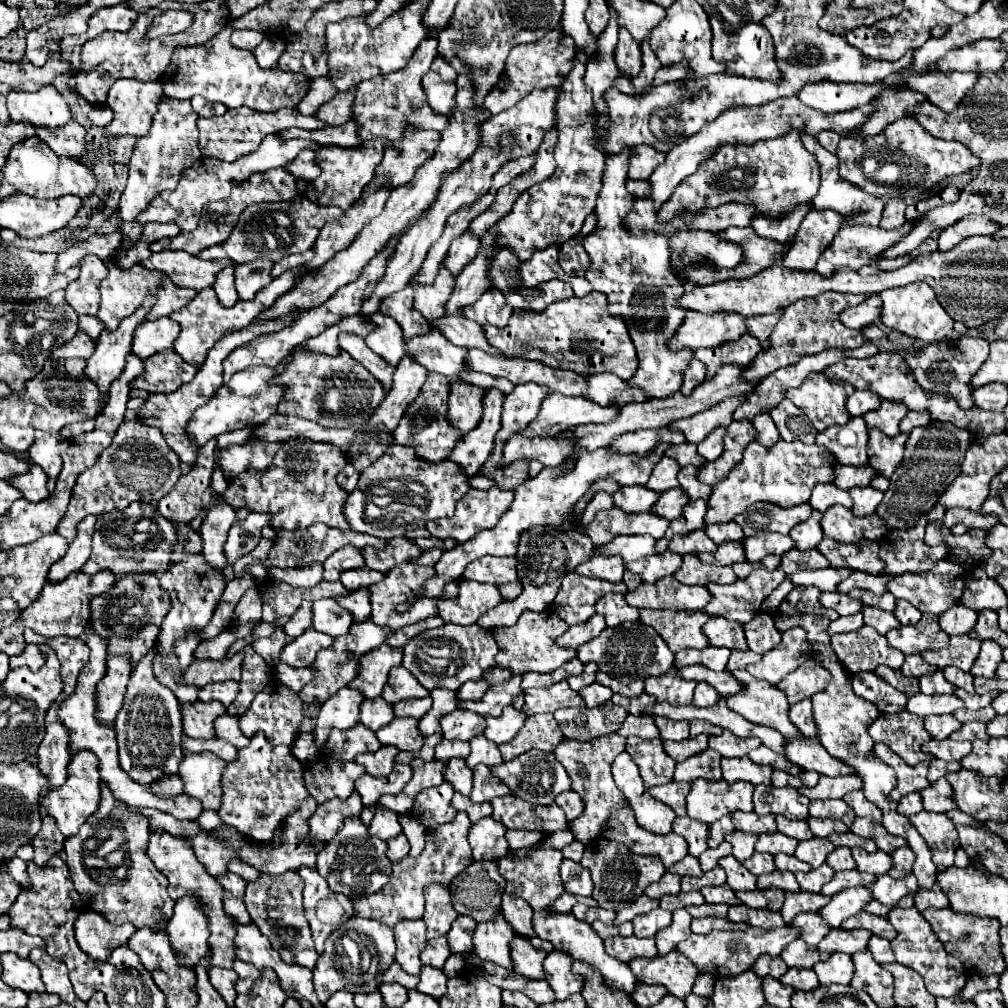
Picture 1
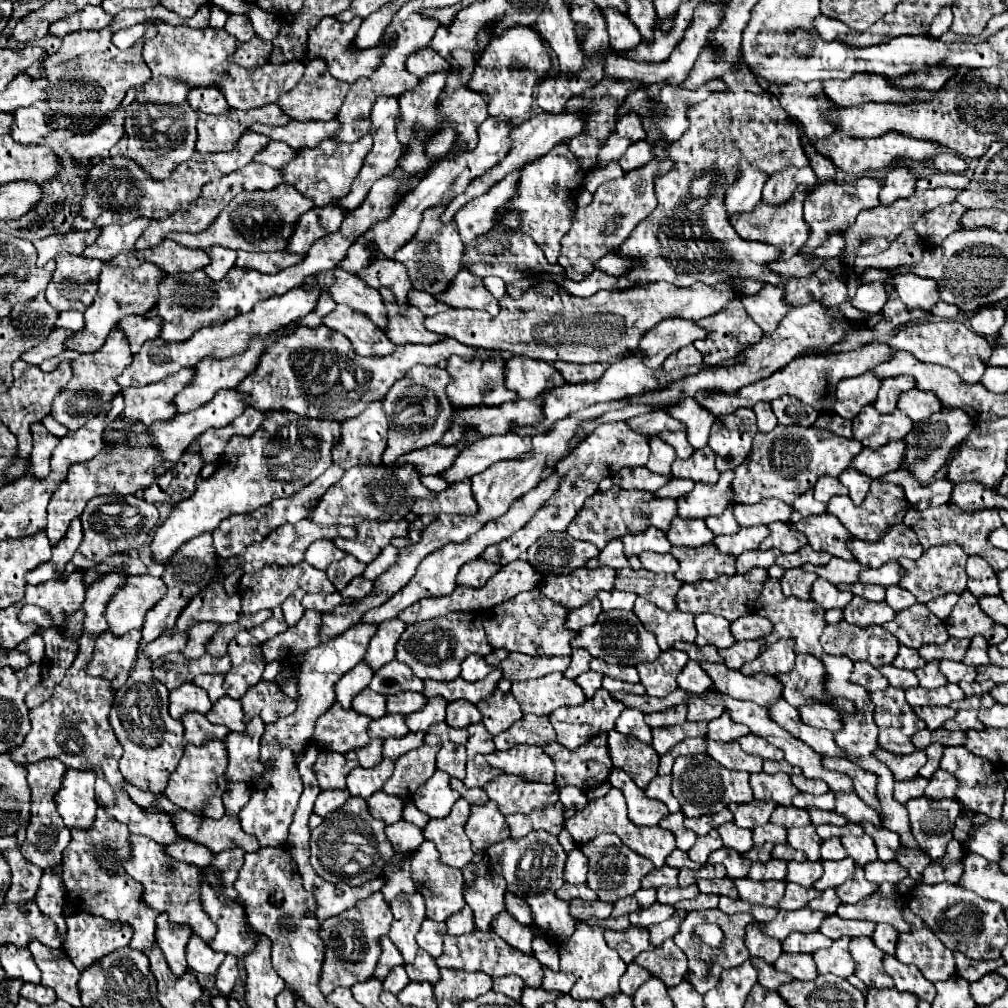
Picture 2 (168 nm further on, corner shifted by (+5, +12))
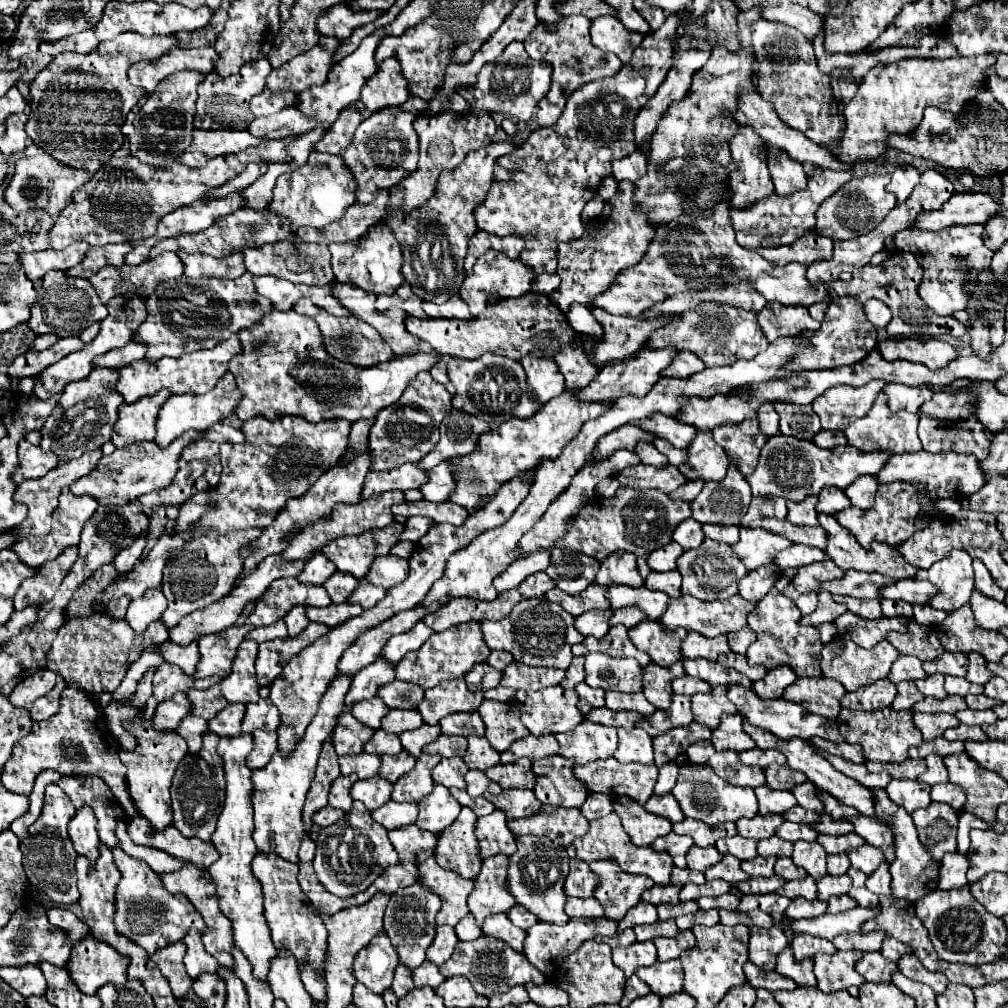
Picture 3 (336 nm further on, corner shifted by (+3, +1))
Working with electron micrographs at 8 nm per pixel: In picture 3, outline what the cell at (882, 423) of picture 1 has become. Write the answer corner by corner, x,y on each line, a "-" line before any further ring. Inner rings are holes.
886,384
882,390
888,398
888,408
898,414
902,410
906,412
918,412
920,404
932,398
932,390
926,386
904,386
904,384

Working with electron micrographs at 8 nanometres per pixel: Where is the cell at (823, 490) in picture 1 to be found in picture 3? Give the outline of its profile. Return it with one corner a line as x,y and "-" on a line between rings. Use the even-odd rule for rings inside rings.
830,486
830,488
822,488
818,494
816,510
820,514
834,514
834,512
846,510
848,506
850,506
850,500
844,494
844,490
836,490
834,486

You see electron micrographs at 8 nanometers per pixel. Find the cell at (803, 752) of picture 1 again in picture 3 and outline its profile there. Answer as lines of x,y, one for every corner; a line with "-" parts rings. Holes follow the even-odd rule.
874,788
874,814
876,820
880,820
882,824
886,824
892,834
894,834
894,850
896,850
896,858
890,864
890,874
892,874
892,894
896,894
898,898
908,898
910,902
916,902
920,898
924,898
924,894
928,894
930,890
936,888
936,878
938,878
938,866
928,858
928,854
924,854
924,846
920,846
918,834
916,834
916,826
912,826
912,818
906,810
900,810
900,806
896,806
888,794
884,794
882,788

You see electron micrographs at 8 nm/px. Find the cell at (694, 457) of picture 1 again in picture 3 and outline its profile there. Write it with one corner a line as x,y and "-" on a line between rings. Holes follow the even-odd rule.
656,438
656,442
654,442
654,446
668,458
668,462
672,464
672,466
680,466
680,464
684,464
686,460
688,460
688,454
686,454
686,450
676,450
670,442
664,442
664,440
660,440
660,438

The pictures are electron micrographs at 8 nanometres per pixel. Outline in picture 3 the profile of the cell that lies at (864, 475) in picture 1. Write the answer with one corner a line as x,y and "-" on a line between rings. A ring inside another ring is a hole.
924,450
914,454
894,454
880,474
876,476
878,484
890,484
890,482
906,482
914,484
922,494
928,498
966,498
968,494
974,494
980,490
984,482
984,474
980,474
978,460
966,454
952,454
952,452
940,452
940,454
928,454

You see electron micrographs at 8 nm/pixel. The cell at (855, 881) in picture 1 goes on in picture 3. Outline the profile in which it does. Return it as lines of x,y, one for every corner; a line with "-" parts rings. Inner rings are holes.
826,874
824,878
816,880
816,884
818,884
818,898
820,900
828,900
830,896
848,894
848,890
852,886
852,878
848,874
842,874
842,876

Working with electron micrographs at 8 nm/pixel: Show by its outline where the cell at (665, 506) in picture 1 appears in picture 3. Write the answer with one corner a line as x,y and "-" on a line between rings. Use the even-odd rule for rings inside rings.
686,482
684,486
680,486
680,490
674,490
674,492
670,494
670,498
672,498
672,500
692,502
692,500
700,494
702,486
704,486
704,482

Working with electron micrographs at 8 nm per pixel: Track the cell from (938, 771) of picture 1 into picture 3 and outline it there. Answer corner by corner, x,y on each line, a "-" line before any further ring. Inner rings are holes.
930,754
926,756
926,764
928,764
928,770
920,776
922,782
934,786
934,784
942,784
942,782
948,782
948,772
946,772
946,766
942,762
942,758
938,754

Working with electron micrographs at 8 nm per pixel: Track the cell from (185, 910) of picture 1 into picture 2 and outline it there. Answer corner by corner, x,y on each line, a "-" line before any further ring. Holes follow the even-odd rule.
166,915
156,917
156,943
166,955
166,961
176,977
182,977
188,971
186,965
186,943
190,939
192,931
184,925
172,925
168,923

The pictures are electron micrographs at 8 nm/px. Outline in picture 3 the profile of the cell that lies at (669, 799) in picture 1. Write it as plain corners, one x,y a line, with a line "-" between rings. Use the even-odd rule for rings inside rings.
654,794
654,796
644,804
644,808
646,808
648,812
652,812
652,814
658,814
658,816
668,818
670,822
680,822
680,820
684,820
684,814
682,814
682,810
680,810
678,800
674,798
674,794
664,794
664,796
656,796
656,794

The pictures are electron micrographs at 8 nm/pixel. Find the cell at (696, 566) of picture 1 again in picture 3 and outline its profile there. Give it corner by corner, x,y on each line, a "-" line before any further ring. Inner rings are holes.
704,540
698,548
686,550
678,558
678,572
682,574
682,594
690,594
698,600
726,600
738,592
738,580
746,576
748,570
744,570
744,564
736,554
732,554
732,548
728,544
720,544
714,540

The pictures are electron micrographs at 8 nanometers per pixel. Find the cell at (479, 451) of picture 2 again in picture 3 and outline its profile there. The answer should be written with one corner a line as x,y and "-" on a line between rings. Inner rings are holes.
442,462
440,466
432,468
430,470
430,482
420,486
420,492
424,494
424,500
430,500
430,502
450,500
454,490
456,490
454,468
448,462

